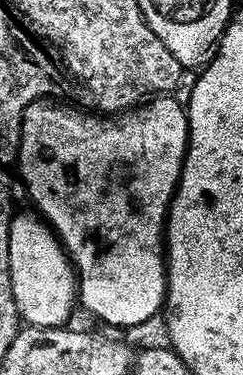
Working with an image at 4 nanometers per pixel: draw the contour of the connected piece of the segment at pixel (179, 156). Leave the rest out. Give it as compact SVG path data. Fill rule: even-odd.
M156 95L150 99L144 100L142 103L129 108L124 109L121 113L108 113L106 115L98 111L88 111L83 107L76 107L74 104L66 103L62 105L62 100L59 99L40 99L29 103L29 107L25 111L23 116L23 134L21 135L21 143L19 144L19 159L17 162L17 170L23 176L23 181L27 184L27 193L31 196L31 201L36 205L34 208L37 210L38 216L42 217L44 221L50 225L55 236L59 239L59 244L62 245L64 251L67 252L67 256L74 268L77 270L77 301L80 306L83 305L96 317L99 321L104 321L107 325L116 325L119 329L135 329L138 325L143 325L146 321L151 321L155 316L160 316L161 310L165 305L165 298L167 296L167 262L165 260L165 218L167 210L171 208L171 199L175 196L175 186L179 183L179 175L183 172L183 157L187 154L187 110L180 101L175 100L171 95Z

